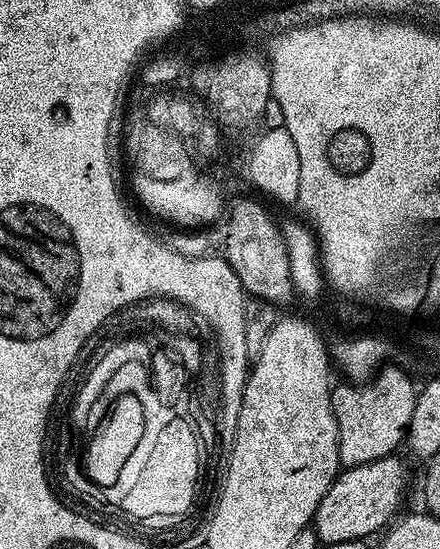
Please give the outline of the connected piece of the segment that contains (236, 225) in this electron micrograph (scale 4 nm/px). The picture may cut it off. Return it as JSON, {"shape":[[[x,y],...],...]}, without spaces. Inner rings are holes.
{"shape":[[[235,196],[239,204],[232,206],[228,217],[213,224],[217,237],[221,238],[220,253],[228,266],[237,274],[244,293],[260,297],[274,304],[292,299],[289,260],[282,231],[258,199]]]}

